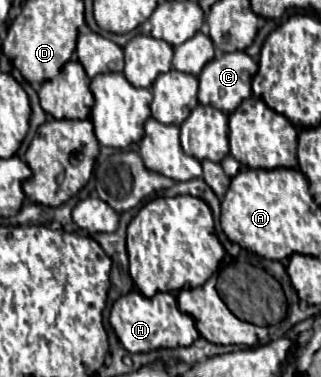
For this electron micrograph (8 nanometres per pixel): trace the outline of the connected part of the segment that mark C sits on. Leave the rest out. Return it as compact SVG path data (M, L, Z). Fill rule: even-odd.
M245 51L223 53L221 57L209 61L197 77L199 79L199 103L211 105L225 113L233 113L243 99L251 97L251 79L255 73L257 73L257 63Z

